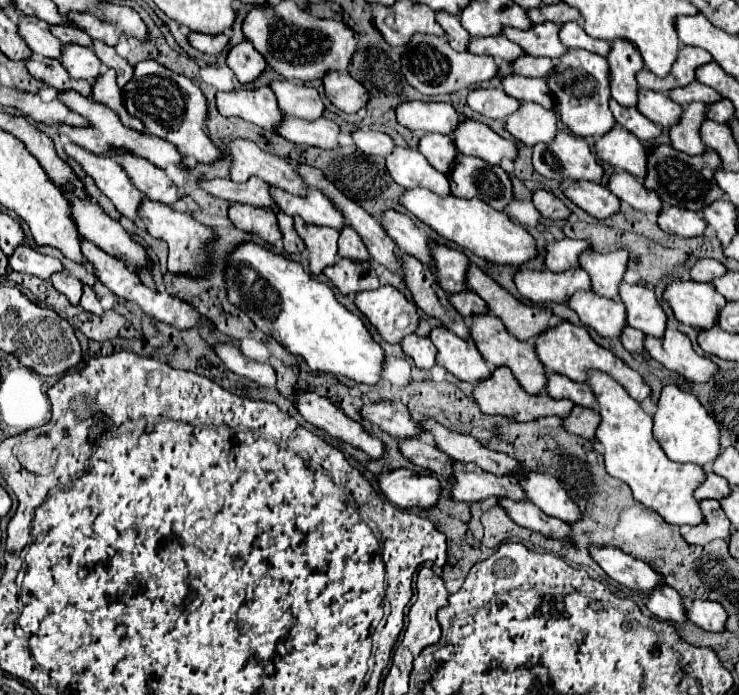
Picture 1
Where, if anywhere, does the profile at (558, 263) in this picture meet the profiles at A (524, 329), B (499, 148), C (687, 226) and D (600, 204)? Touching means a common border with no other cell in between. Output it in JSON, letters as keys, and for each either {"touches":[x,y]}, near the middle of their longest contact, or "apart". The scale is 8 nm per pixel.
{"A":"apart","B":"apart","C":"apart","D":"apart"}

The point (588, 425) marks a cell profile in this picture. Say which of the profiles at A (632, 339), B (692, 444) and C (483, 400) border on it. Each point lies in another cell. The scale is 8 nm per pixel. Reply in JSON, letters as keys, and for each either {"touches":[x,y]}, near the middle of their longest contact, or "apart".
{"A":"apart","B":"apart","C":{"touches":[569,413]}}

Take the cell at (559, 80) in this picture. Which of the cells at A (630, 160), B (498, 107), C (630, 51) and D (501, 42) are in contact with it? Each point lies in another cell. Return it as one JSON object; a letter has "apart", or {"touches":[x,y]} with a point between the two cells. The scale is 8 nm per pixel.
{"A":{"touches":[606,132]},"B":"apart","C":{"touches":[610,77]},"D":"apart"}

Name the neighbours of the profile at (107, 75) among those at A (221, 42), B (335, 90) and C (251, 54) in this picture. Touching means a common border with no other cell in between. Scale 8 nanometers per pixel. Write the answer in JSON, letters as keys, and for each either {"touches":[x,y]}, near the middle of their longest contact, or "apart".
{"A":"apart","B":"apart","C":"apart"}

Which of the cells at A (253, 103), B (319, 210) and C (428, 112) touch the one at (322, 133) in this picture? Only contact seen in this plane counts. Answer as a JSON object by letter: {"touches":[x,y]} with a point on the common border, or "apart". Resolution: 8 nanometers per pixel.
{"A":{"touches":[278,124]},"B":"apart","C":"apart"}

